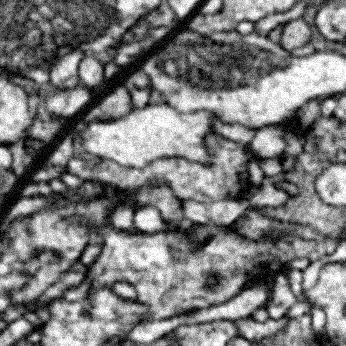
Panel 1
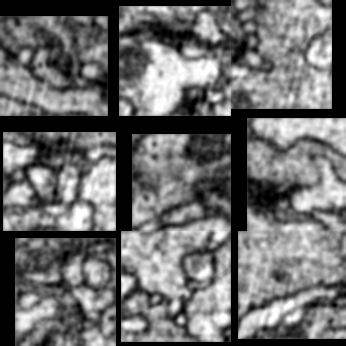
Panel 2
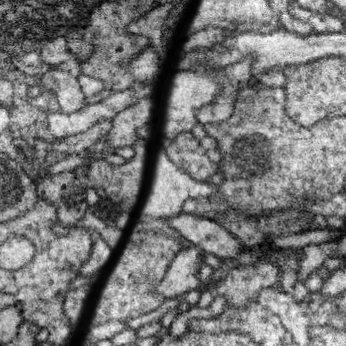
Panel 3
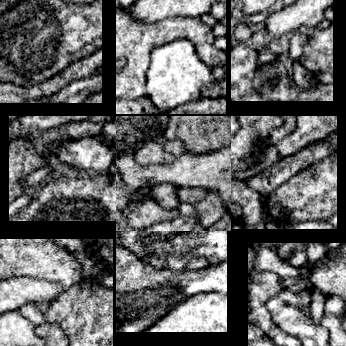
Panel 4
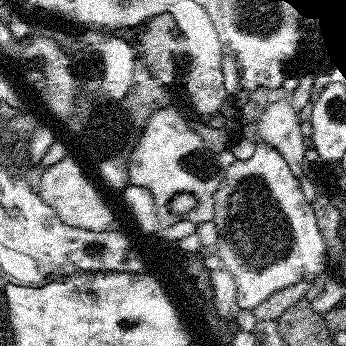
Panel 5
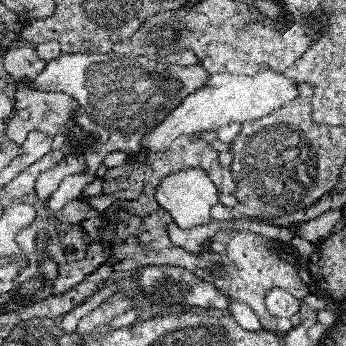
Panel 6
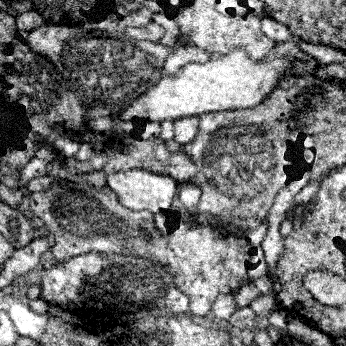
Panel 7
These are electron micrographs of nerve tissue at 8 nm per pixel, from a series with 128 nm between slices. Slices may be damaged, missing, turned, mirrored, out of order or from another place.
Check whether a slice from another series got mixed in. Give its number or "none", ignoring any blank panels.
5

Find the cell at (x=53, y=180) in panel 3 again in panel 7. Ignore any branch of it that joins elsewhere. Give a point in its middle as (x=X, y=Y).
(x=15, y=227)

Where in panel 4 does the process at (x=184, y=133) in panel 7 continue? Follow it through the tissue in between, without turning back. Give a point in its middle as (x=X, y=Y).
(x=220, y=9)

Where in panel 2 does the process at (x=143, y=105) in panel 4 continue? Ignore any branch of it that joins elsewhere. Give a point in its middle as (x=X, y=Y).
(x=221, y=233)

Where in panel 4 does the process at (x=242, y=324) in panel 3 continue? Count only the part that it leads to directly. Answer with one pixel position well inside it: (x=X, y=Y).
(x=260, y=286)

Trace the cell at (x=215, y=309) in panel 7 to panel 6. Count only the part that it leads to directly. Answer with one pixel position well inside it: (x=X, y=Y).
(x=282, y=305)

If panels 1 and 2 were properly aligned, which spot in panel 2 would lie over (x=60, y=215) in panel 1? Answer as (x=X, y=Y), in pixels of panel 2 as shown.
(x=65, y=101)

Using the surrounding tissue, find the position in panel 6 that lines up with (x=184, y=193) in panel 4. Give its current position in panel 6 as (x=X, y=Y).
(x=58, y=101)

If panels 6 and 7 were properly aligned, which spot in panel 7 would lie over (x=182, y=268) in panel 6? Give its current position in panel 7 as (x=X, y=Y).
(x=139, y=260)

